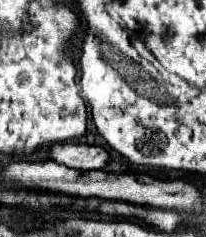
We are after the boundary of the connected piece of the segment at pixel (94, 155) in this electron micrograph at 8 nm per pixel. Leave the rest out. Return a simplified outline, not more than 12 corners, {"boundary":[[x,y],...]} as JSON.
{"boundary":[[62,143],[52,159],[80,171],[104,169],[112,157],[100,145]]}

